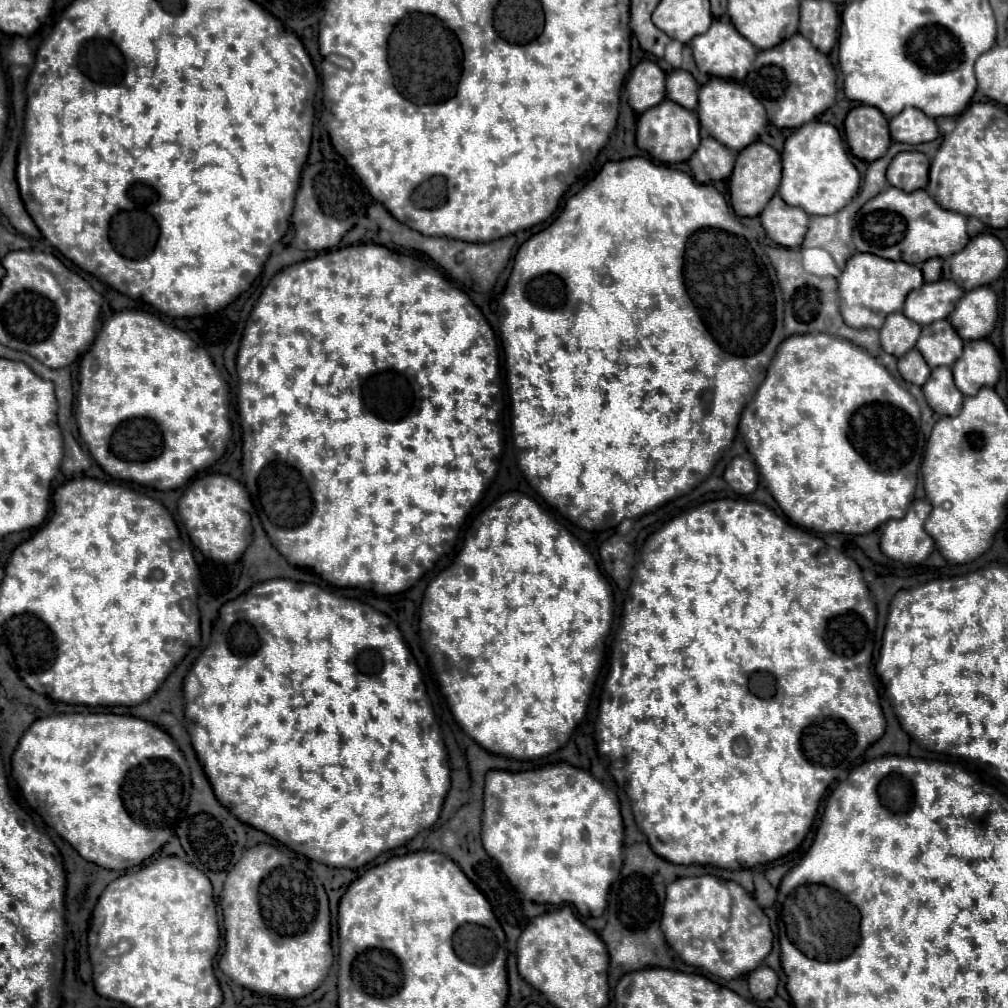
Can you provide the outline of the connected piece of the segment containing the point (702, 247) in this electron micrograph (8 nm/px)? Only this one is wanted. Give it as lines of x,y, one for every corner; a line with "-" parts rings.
645,157
605,163
597,177
565,203
551,227
532,235
519,247
497,315
507,361
517,463
535,491
551,507
571,523
589,531
615,529
623,519
635,519
695,489
731,445
743,407
753,399
753,393
765,379
777,345
785,339
781,289
773,265
753,231
749,231
737,215
733,217
725,197
713,185
701,185
691,175

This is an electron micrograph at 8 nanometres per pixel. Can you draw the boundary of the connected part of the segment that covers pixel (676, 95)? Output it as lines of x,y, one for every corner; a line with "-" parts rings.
671,71
666,75
666,97
687,107
687,109
695,109
698,103
699,85
693,79
691,73
687,71

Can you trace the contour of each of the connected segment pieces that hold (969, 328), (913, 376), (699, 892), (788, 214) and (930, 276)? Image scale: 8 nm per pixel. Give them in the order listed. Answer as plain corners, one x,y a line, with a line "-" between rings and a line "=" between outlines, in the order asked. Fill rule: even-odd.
989,286
967,291
955,305
949,321
965,341
987,337
997,321
997,295
=
911,349
903,357
899,357
899,373
905,381
915,383
915,385
923,385
929,379
931,369
927,367
923,355
919,355
917,349
=
713,875
683,877
667,885
661,931
673,951
693,967
721,979
751,973
763,963
773,947
769,919
755,899
735,881
=
775,195
759,217
765,233
777,245
789,247
789,249
801,247
803,235
807,231
807,221
809,221
809,215
803,209
791,207
783,203
779,195
=
929,259
927,263
923,263
921,271
923,271
923,277
927,283
941,280
941,265
943,265
941,259

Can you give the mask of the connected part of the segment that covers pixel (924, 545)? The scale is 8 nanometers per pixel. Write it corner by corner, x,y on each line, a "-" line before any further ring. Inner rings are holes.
915,499
903,519
891,519
882,527
881,551
901,563
921,563
933,549
935,541
925,531
925,519
931,513
927,499

